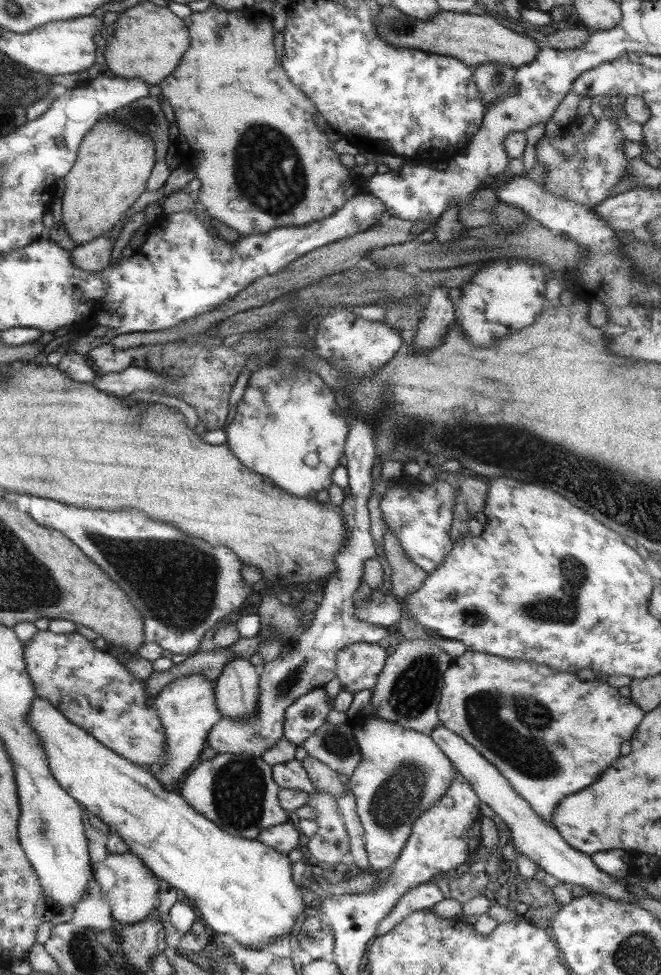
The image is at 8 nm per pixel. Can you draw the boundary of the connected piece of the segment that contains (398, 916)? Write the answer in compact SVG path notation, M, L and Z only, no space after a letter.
M434 880L418 884L405 891L390 911L375 926L374 937L387 934L403 917L416 910L431 909L443 899L443 894L435 886Z

